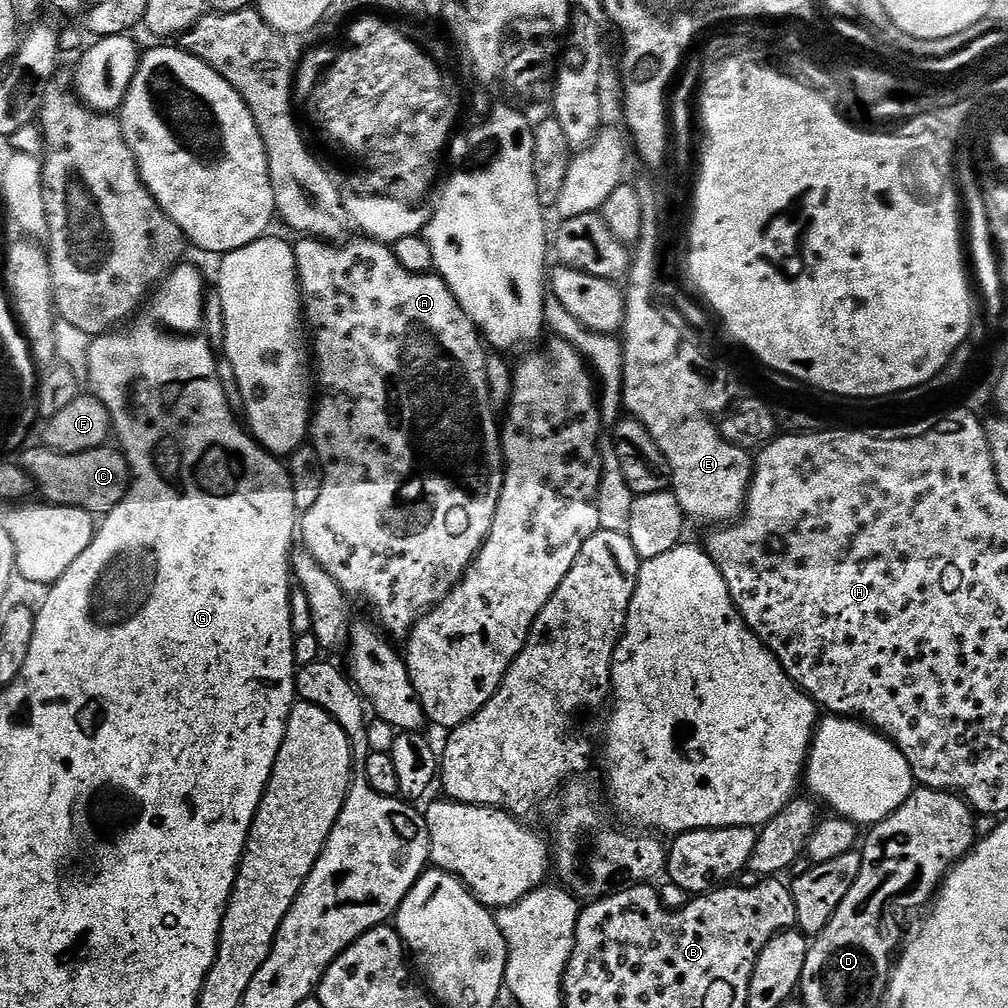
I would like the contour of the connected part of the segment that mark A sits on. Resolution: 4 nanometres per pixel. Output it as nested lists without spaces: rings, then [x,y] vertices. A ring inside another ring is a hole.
[[[300,238],[295,241],[296,269],[300,275],[300,294],[309,325],[316,327],[314,360],[320,363],[316,376],[322,386],[323,395],[318,398],[318,407],[310,425],[310,440],[315,445],[323,466],[322,494],[318,502],[303,513],[298,520],[298,536],[304,539],[303,547],[342,586],[349,597],[365,600],[376,611],[375,623],[389,637],[407,637],[417,620],[425,612],[443,602],[472,564],[480,548],[494,526],[494,514],[498,510],[498,498],[504,485],[504,448],[500,445],[502,435],[497,413],[492,411],[486,380],[486,344],[480,329],[470,322],[466,310],[458,306],[450,286],[442,277],[432,272],[411,272],[398,262],[389,245],[381,240],[349,239],[347,242],[329,242],[315,238]],[[395,508],[404,508],[404,532],[408,536],[388,536],[384,529],[384,515]]]

